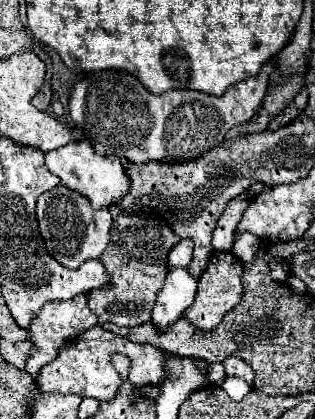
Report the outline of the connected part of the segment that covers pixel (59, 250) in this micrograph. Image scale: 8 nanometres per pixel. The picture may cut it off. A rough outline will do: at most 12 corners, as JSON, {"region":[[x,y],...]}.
{"region":[[62,184],[36,202],[48,254],[76,270],[110,242],[112,214]]}

